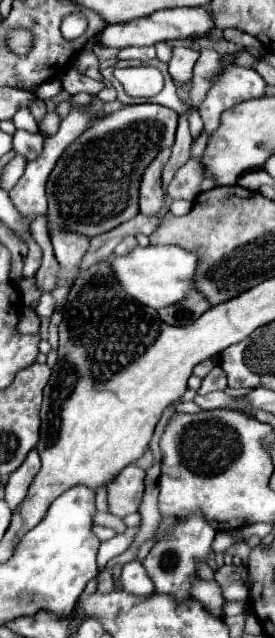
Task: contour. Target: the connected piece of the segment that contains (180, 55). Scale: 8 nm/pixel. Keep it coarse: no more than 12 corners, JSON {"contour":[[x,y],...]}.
{"contour":[[177,46],[169,60],[175,82],[189,82],[199,52]]}

